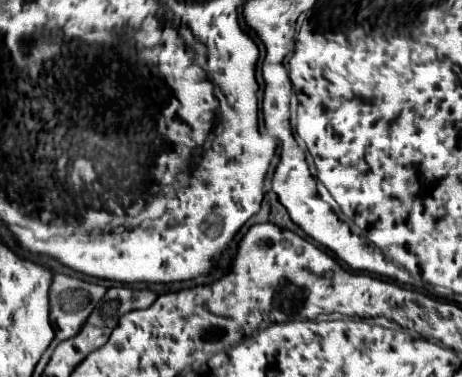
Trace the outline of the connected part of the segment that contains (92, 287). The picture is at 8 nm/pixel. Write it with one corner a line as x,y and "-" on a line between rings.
53,275
49,287
51,323
85,323
105,287
67,275

